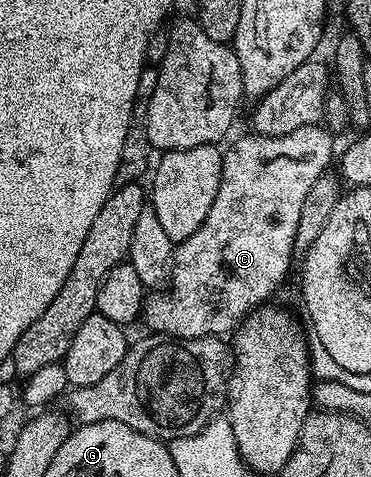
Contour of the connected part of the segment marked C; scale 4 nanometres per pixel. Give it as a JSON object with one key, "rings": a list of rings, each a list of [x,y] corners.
{"rings":[[[327,126],[303,127],[294,129],[294,133],[285,135],[258,135],[248,133],[245,139],[240,139],[229,151],[223,152],[222,161],[222,185],[218,185],[218,197],[214,197],[214,205],[210,205],[210,213],[206,213],[206,221],[190,237],[186,237],[181,243],[175,244],[172,253],[172,274],[166,284],[166,289],[157,290],[149,294],[144,301],[142,312],[143,322],[148,322],[147,330],[157,335],[170,335],[174,339],[193,339],[194,337],[224,337],[235,332],[236,328],[244,322],[244,318],[255,311],[257,307],[265,304],[272,294],[280,287],[280,282],[288,275],[292,267],[292,255],[297,254],[296,234],[298,233],[298,216],[302,214],[302,201],[306,201],[306,193],[310,193],[314,181],[322,177],[329,170],[328,162],[332,159],[333,132]]]}

